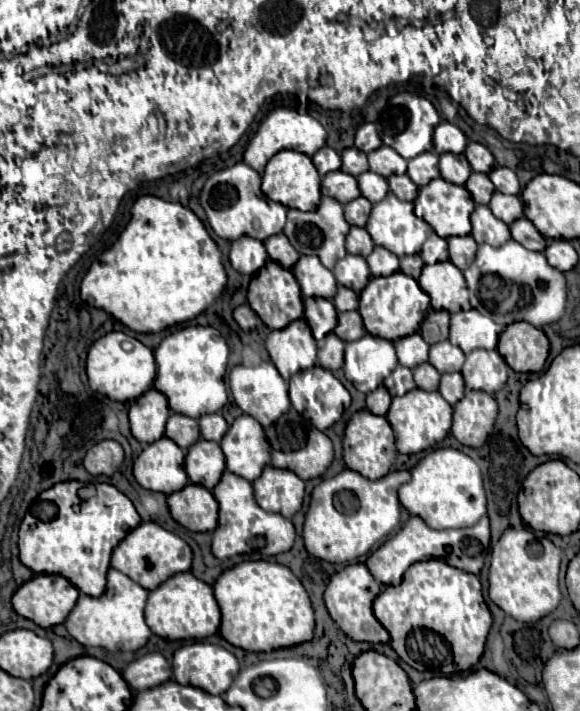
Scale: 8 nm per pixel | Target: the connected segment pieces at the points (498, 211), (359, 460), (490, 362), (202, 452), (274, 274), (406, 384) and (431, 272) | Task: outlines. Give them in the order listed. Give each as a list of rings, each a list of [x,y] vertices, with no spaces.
[[[494,192],[488,208],[492,210],[492,214],[496,218],[500,218],[506,224],[512,224],[514,220],[524,216],[524,204],[522,204],[520,196],[508,196],[502,192]]]
[[[368,410],[356,412],[350,422],[346,424],[346,434],[344,434],[344,462],[350,470],[370,478],[378,480],[386,476],[396,460],[396,440],[394,432],[384,416],[376,416]]]
[[[472,350],[466,354],[462,376],[466,388],[480,388],[484,392],[496,392],[506,384],[508,364],[502,360],[498,350]]]
[[[200,438],[196,444],[192,444],[192,448],[188,448],[184,468],[194,484],[212,490],[220,482],[220,476],[226,468],[224,454],[216,442]]]
[[[268,260],[268,264],[264,268],[260,268],[260,272],[256,272],[254,278],[250,280],[248,304],[264,320],[266,326],[278,328],[278,330],[286,328],[290,322],[298,320],[304,312],[302,292],[300,292],[300,286],[296,284],[296,278],[292,276],[290,270],[280,268],[280,264],[276,264],[274,260]]]
[[[396,366],[396,370],[392,372],[392,380],[384,380],[384,386],[392,397],[404,396],[406,392],[416,388],[412,380],[412,370],[404,366]]]
[[[450,260],[424,266],[418,284],[424,288],[424,292],[428,292],[434,310],[460,312],[470,308],[464,276]]]

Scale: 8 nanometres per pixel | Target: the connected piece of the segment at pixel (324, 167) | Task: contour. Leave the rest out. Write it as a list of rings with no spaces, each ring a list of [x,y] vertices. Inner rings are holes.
[[[330,146],[320,148],[320,152],[316,152],[316,156],[312,156],[312,162],[316,164],[320,176],[324,176],[324,174],[328,174],[332,170],[340,170],[340,156]]]

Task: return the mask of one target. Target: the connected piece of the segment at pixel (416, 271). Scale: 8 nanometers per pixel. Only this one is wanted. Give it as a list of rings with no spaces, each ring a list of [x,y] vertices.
[[[412,254],[412,256],[404,256],[400,258],[400,270],[412,278],[418,278],[422,272],[424,260],[420,258],[420,254]]]

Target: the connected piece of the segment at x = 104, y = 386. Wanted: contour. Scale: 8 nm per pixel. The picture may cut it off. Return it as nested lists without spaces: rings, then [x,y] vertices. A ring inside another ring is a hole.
[[[108,332],[90,346],[86,372],[92,390],[108,396],[110,400],[126,402],[126,400],[136,400],[136,396],[142,396],[148,388],[152,388],[156,376],[156,362],[152,350],[142,342],[138,342],[136,338],[124,332]]]

